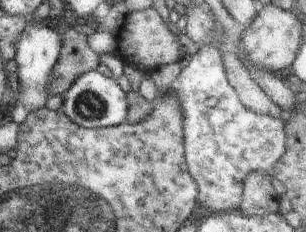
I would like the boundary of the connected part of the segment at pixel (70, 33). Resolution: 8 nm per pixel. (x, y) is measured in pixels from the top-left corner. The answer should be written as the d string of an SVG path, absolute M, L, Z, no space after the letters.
M67 28L62 37L62 49L48 83L48 97L62 97L68 88L87 71L95 70L99 65L98 53L90 49L85 30Z

